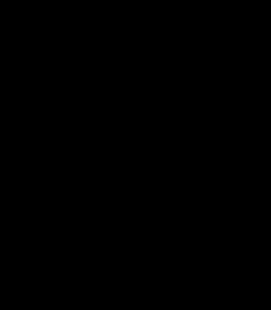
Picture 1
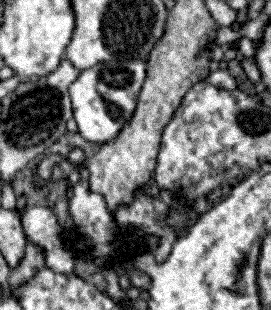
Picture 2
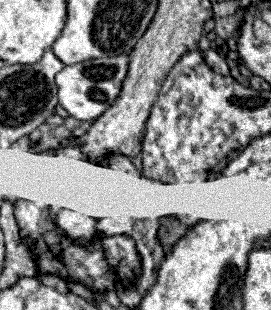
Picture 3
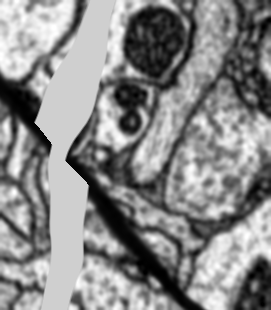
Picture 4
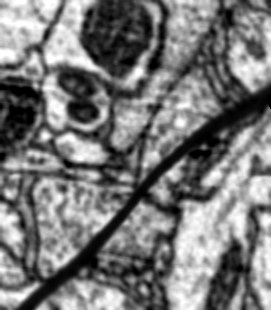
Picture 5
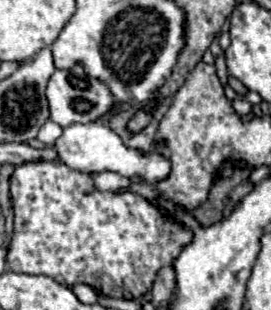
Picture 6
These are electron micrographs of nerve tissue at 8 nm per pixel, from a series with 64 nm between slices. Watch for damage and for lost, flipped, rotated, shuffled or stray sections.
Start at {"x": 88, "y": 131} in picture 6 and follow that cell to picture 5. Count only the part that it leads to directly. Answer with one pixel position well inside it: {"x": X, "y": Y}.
{"x": 78, "y": 150}

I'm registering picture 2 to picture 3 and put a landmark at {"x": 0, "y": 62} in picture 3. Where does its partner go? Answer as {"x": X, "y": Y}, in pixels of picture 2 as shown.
{"x": 13, "y": 71}

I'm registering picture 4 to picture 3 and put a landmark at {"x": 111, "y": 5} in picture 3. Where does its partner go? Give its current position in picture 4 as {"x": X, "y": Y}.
{"x": 142, "y": 21}

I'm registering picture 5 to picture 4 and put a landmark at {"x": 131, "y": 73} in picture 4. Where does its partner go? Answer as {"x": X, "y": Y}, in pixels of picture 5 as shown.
{"x": 85, "y": 62}

